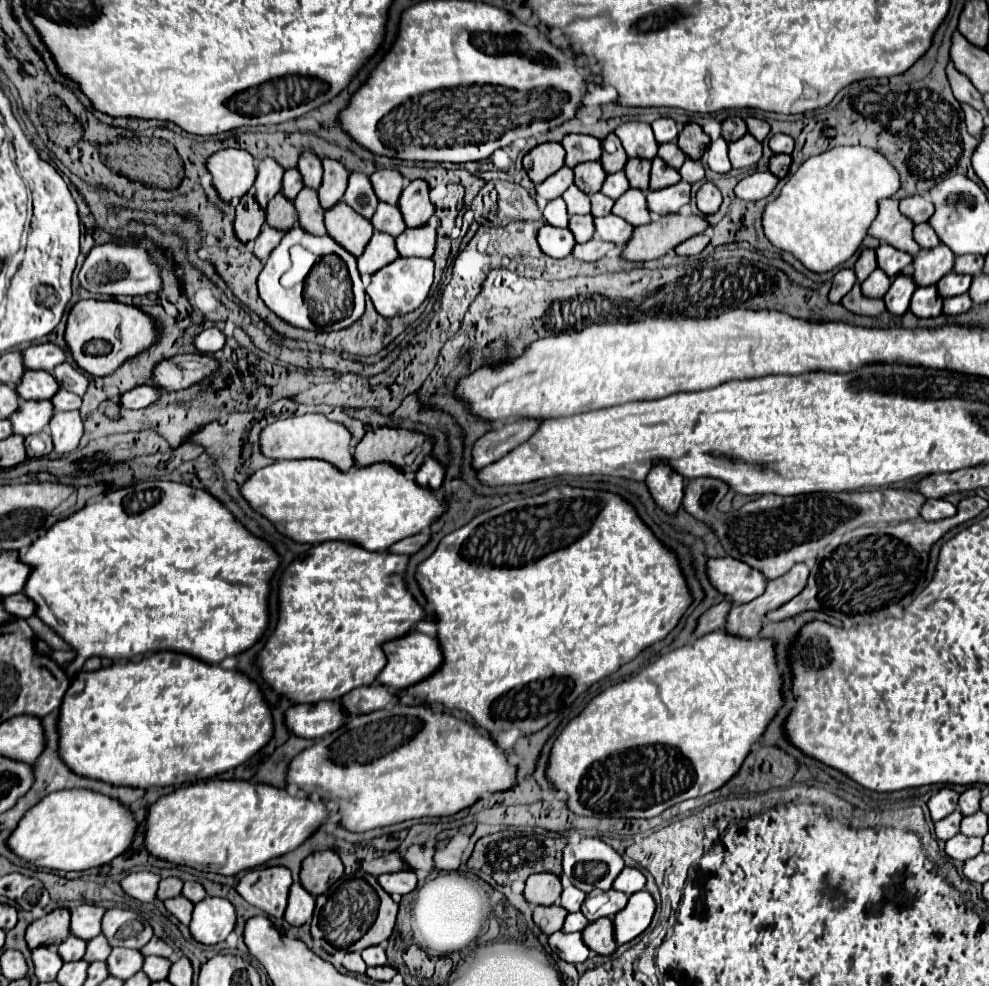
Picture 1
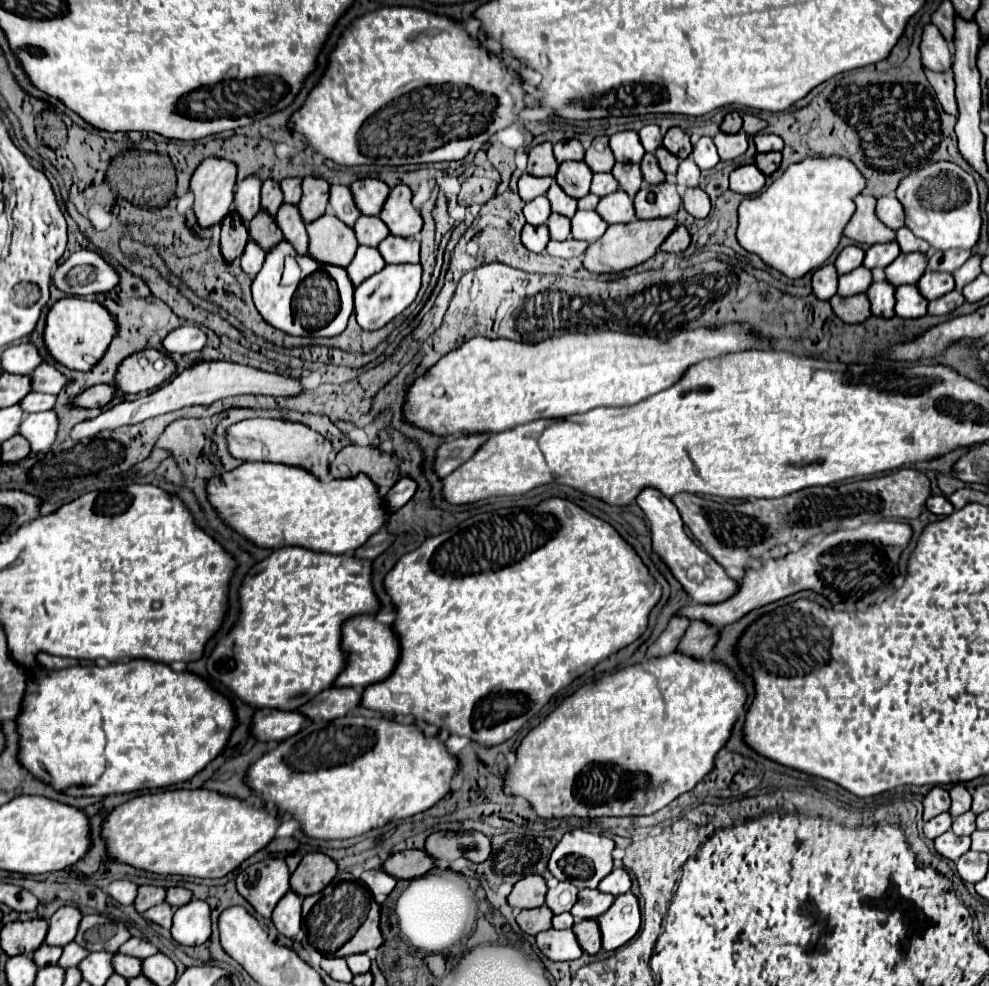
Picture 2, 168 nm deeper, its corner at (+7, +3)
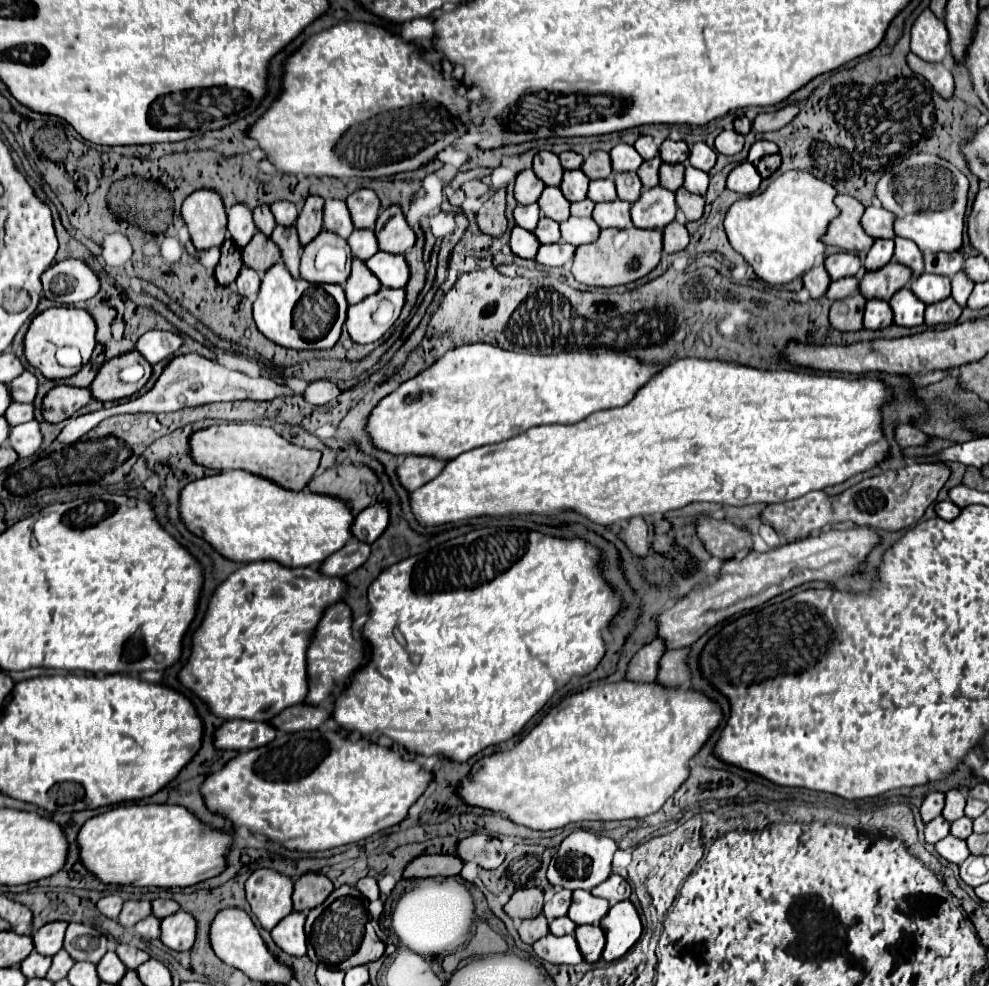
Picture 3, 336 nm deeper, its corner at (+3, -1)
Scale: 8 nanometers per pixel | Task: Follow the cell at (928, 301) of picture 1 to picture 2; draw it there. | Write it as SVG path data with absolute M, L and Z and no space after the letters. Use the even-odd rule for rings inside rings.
M901 286L895 290L895 314L899 318L921 318L927 314L927 300L917 286Z

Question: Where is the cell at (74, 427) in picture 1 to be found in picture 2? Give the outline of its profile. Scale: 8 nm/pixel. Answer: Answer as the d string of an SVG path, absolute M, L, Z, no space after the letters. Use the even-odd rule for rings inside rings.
M53 410L27 414L19 426L19 434L31 444L33 452L49 450L55 442L57 432L57 416Z

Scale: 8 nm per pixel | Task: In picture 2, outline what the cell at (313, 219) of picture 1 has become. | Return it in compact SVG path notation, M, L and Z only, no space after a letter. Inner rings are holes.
M281 206L277 216L275 216L277 226L283 232L283 238L295 248L295 252L299 256L303 256L307 252L307 230L305 230L305 222L301 220L301 214L297 210L297 206Z

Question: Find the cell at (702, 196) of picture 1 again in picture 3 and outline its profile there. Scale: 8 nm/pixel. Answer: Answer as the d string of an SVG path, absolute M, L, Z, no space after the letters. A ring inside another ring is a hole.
M685 188L677 190L677 206L685 212L687 220L699 220L705 210L705 198L697 194L689 194Z

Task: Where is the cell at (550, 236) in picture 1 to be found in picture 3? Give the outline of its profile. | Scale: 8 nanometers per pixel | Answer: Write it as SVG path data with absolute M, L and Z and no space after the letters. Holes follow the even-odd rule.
M513 228L511 230L511 242L509 242L511 250L521 256L521 258L533 258L537 254L537 248L541 246L537 236L533 236L533 232L523 230L523 228Z

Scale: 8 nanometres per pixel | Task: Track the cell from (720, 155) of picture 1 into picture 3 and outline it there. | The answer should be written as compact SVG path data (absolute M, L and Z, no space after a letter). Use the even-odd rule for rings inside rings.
M697 142L691 148L691 154L689 154L691 166L695 166L703 172L709 172L715 166L715 160L717 160L717 152L711 146L707 146L705 142Z

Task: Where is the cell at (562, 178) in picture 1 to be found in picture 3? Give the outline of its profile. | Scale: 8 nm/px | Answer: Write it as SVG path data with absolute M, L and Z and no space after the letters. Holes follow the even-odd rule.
M523 170L517 174L517 180L515 180L515 200L519 204L533 204L539 200L543 188L545 188L545 182L539 180L533 170Z

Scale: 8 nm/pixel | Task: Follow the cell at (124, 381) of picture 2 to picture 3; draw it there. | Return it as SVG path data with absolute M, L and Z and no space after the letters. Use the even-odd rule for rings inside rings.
M133 350L133 352L127 352L123 356L117 356L117 358L105 362L99 368L99 372L91 384L91 394L93 394L93 398L97 398L101 402L115 402L125 396L129 398L129 396L137 394L149 382L151 374L153 374L153 366L137 350ZM133 364L141 364L145 368L145 374L137 382L127 382L121 378L121 372Z

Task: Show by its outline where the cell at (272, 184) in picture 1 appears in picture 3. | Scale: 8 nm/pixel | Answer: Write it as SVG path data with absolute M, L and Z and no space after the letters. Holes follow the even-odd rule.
M235 204L227 212L227 220L229 220L227 234L239 248L245 248L249 244L249 240L253 238L253 234L257 232L251 214L253 214L253 210L247 204Z

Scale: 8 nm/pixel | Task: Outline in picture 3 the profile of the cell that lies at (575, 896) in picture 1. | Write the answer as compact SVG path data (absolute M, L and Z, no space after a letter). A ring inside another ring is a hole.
M557 890L555 892L555 896L543 908L543 914L547 916L549 922L559 916L567 916L567 910L571 906L571 896L573 896L571 890Z

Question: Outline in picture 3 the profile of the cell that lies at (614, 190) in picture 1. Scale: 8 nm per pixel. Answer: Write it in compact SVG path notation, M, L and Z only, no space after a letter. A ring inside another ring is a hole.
M613 178L593 180L593 182L589 184L589 194L587 194L587 198L593 200L593 202L609 202L609 200L615 200L617 194L615 194Z

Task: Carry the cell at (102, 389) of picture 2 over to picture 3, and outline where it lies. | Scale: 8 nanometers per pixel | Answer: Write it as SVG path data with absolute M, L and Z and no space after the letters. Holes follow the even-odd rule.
M57 386L43 400L43 416L47 422L63 422L87 406L91 398L89 388Z

